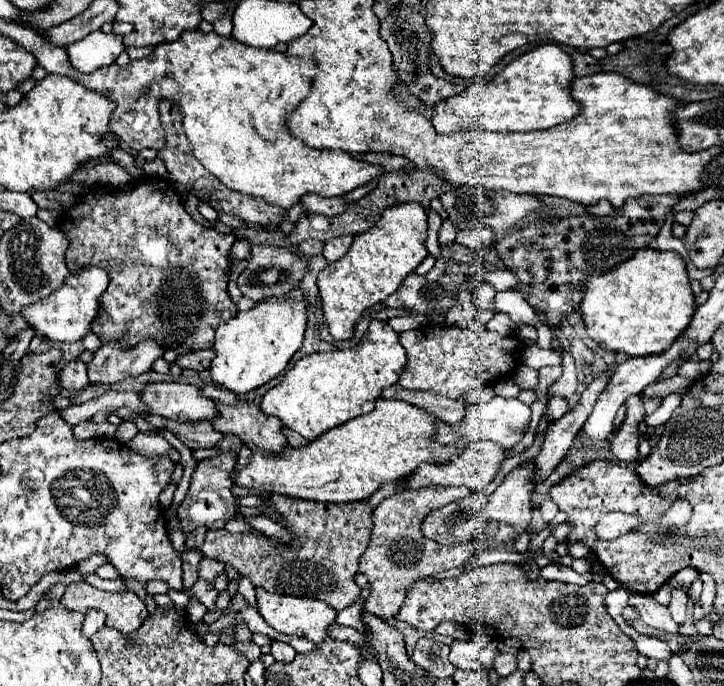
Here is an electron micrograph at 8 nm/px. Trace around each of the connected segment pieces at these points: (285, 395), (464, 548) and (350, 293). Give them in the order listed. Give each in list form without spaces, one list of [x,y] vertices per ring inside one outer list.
[[[371,320],[365,338],[351,350],[317,352],[301,358],[293,370],[285,374],[281,384],[271,388],[263,400],[261,410],[265,416],[277,416],[283,426],[295,430],[307,440],[315,440],[323,432],[375,408],[375,400],[383,388],[397,384],[407,354],[399,344],[399,334],[381,320]]]
[[[427,486],[423,490],[403,490],[379,502],[379,506],[373,510],[373,528],[371,528],[369,546],[361,554],[359,570],[357,570],[359,574],[365,574],[371,584],[371,594],[365,600],[367,612],[381,618],[391,618],[403,606],[407,592],[415,580],[429,578],[443,570],[459,568],[461,564],[467,562],[471,552],[475,552],[473,544],[441,546],[433,540],[427,540],[421,534],[421,522],[431,510],[437,510],[463,496],[469,496],[469,492],[471,490],[467,490],[467,486],[459,486],[459,488]]]
[[[405,202],[383,212],[381,220],[365,234],[355,236],[349,252],[319,272],[317,284],[321,294],[323,316],[333,340],[353,338],[361,314],[377,302],[389,298],[425,258],[427,258],[427,214],[423,206]]]

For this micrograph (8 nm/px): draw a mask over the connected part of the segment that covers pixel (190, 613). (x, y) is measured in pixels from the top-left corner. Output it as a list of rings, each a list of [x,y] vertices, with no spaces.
[[[189,596],[191,600],[189,600],[189,604],[187,604],[187,608],[185,608],[185,612],[187,612],[187,618],[189,620],[201,620],[203,616],[205,616],[205,612],[207,612],[207,608],[199,602],[199,600],[195,600],[193,596]]]

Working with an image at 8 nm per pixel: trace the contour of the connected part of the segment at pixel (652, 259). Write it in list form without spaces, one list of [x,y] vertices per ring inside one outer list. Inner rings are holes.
[[[643,248],[631,260],[619,264],[603,276],[591,276],[583,286],[581,314],[587,326],[587,334],[605,350],[625,352],[627,356],[651,356],[665,352],[689,326],[695,314],[695,296],[687,278],[685,262],[675,252],[659,252]]]

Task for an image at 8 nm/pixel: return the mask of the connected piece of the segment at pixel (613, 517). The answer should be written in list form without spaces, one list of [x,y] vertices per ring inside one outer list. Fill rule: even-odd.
[[[609,512],[609,514],[605,514],[601,518],[601,522],[597,524],[595,532],[603,540],[613,540],[613,538],[617,538],[621,534],[627,534],[635,526],[639,526],[639,518],[637,516],[623,514],[623,512]]]

